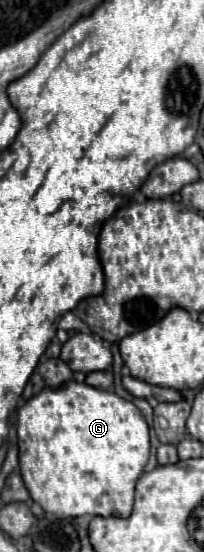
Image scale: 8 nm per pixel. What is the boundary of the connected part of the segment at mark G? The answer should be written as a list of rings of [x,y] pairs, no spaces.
[[[68,381],[56,389],[44,387],[18,409],[18,447],[24,485],[46,513],[58,517],[128,517],[132,513],[136,481],[150,457],[150,429],[132,401],[118,397],[114,391]]]

